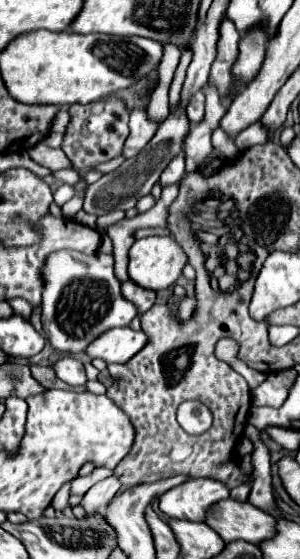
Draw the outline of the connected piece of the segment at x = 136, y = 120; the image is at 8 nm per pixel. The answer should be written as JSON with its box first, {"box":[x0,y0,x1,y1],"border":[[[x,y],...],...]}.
{"box":[121,110,159,158],"border":[[[133,110],[129,120],[129,136],[125,140],[121,156],[125,158],[137,156],[145,148],[145,144],[151,140],[151,136],[157,132],[157,128],[159,126],[147,118],[145,110]]]}

